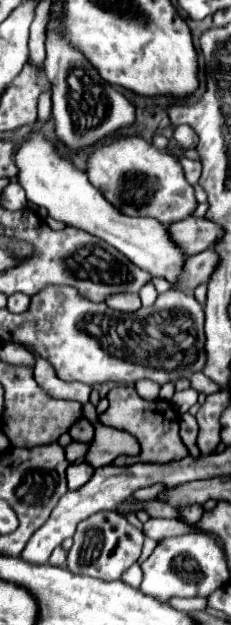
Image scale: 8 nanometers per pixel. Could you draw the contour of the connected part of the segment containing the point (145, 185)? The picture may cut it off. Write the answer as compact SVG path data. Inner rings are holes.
M140 136L116 138L108 144L100 144L100 148L94 148L92 156L88 156L88 178L96 188L100 188L100 192L104 192L104 196L108 196L108 200L112 200L112 204L116 204L128 216L152 216L162 224L174 224L192 216L198 206L194 188L184 178L180 162L168 154L162 154Z

